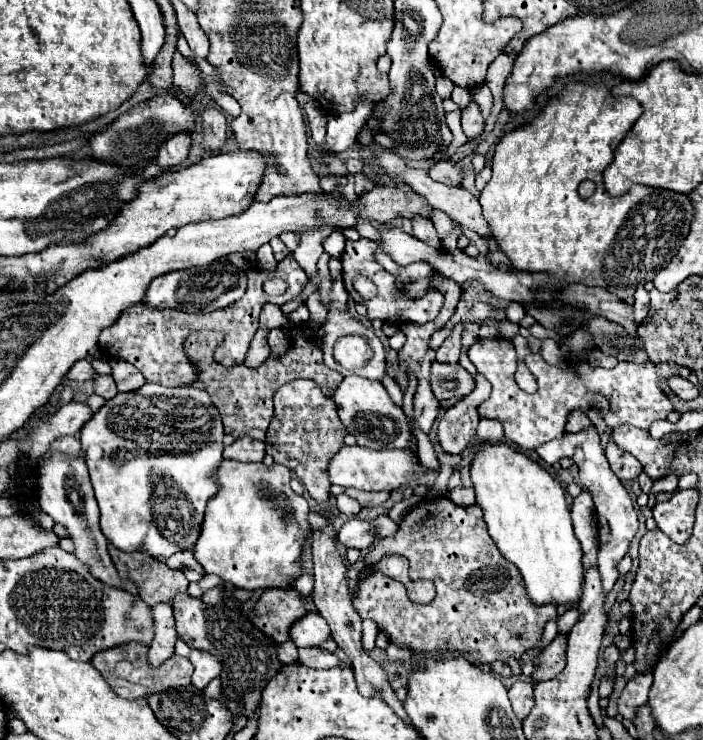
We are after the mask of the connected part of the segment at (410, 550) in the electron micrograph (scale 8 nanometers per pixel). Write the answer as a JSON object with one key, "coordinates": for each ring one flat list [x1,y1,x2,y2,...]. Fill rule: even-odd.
{"coordinates":[[424,498,418,506,410,508,408,514,402,516,396,534,388,538,380,538,364,556,366,570,356,582,356,588,350,592,352,606,360,614,360,618,370,618,378,624,392,644,400,648,408,648,412,652,436,652,436,654,470,654,478,662,494,662,506,660,508,656,520,658,528,648,534,648,544,632,544,624,556,618,556,608,552,604,536,606,528,600,522,576,514,564,510,564,494,546,488,536,486,522,482,518,482,510,478,504,474,506,458,506,450,498],[388,554,400,554,410,562,410,580,430,580,436,588,436,598,428,604,416,604,408,598,408,590,402,582,384,576,374,568,380,558]]}

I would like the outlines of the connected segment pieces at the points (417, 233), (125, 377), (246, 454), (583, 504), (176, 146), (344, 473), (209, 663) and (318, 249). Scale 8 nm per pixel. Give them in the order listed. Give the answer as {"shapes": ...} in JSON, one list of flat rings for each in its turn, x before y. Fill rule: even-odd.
{"shapes":[[[414,216,412,218,412,236,418,238,418,240,422,240,422,242,426,242,428,246,432,246,436,250,442,250,444,248,442,246,442,240,436,234,434,224,428,218,424,218,424,216]],[[110,360,110,366,112,366,112,378,118,386,118,392,134,392,138,390,146,380,144,376,126,360]],[[238,438,234,444,224,448,226,460,240,460,240,462,262,462,264,458,264,442,254,438]],[[582,490,582,494,578,498,574,498,572,522,574,522,576,536,578,536,580,544,582,544,582,552,584,552,584,556,588,556,588,558,582,558,584,568,588,568,588,564,596,562,598,528,596,528,596,518,594,518,592,496,586,490]],[[172,134,158,146,158,164,162,168,170,168,182,164,190,150,190,136,188,134]],[[342,446,338,454,330,460,328,466,328,478,332,484,344,486,344,488,358,488,358,490,396,490,410,480,414,480,420,472,426,468,414,458,414,454,408,454,406,450,370,450,364,446]],[[177,637,175,643,175,654,186,657,192,662,192,666,194,666,192,684,194,684,196,688,200,688,200,690,202,690,212,678,218,678,218,676,220,676,220,662,218,662,214,655,202,650,190,648,179,637]],[[318,218,318,230,304,230,300,236,300,244,294,250,294,260,302,266,302,270,306,272,308,280,314,280,318,276,318,258,324,252,322,242,324,238,328,238,334,232,332,226,326,226,326,222,322,222,322,218]]]}

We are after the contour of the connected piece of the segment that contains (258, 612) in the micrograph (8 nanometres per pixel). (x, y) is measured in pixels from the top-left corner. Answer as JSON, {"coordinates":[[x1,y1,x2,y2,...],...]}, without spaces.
{"coordinates":[[266,590,254,606,250,620,274,642,282,644,290,636,290,626,310,614,306,608,306,598,296,590]]}

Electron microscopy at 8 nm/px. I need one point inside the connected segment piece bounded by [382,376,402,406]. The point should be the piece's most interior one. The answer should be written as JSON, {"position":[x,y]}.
{"position":[393,389]}

